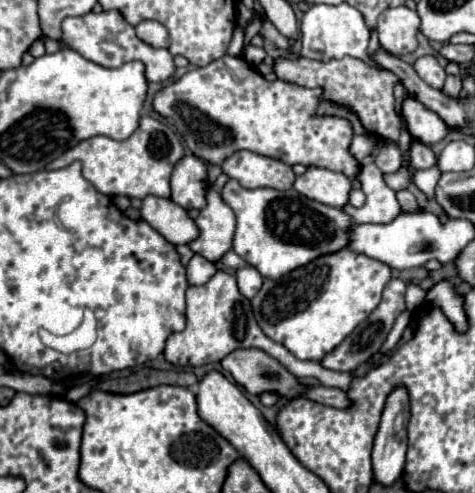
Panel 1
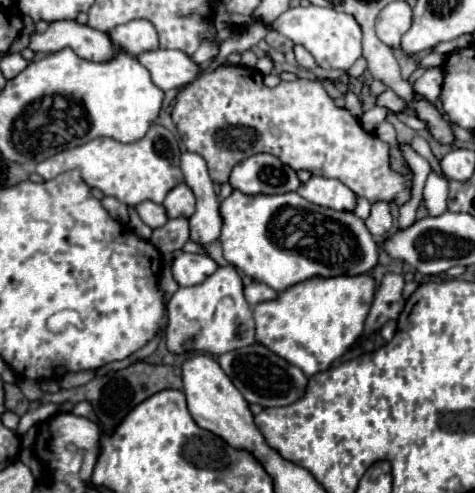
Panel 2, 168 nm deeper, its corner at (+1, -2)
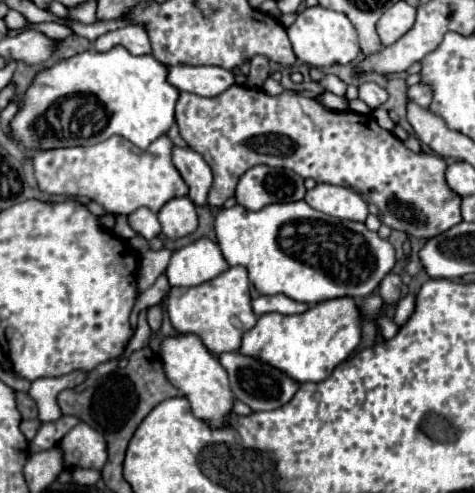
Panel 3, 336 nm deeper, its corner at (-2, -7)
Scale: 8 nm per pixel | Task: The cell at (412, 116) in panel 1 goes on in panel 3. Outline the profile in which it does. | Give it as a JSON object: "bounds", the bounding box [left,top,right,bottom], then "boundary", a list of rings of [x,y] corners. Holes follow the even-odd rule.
{"bounds":[359,83,387,109],"boundary":[[[361,83],[359,85],[359,99],[365,101],[371,109],[377,109],[387,101],[387,91],[377,83]]]}

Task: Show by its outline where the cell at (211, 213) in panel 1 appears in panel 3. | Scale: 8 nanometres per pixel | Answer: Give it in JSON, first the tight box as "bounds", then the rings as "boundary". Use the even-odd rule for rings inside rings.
{"bounds":[173,147,213,205],"boundary":[[[173,147],[173,165],[189,185],[189,199],[197,205],[205,205],[213,183],[213,175],[205,159],[189,147]]]}

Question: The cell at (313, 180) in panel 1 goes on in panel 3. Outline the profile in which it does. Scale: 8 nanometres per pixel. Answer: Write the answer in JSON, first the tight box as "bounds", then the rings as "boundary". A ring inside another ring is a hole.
{"bounds":[305,185,369,221],"boundary":[[[317,185],[315,189],[307,191],[305,201],[317,209],[323,211],[331,217],[337,219],[349,219],[349,221],[365,221],[369,211],[367,211],[367,203],[351,189],[347,187],[339,187],[339,185]]]}

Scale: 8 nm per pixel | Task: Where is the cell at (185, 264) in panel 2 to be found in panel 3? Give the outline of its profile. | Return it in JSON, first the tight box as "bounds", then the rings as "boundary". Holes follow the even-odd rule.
{"bounds":[165,237,229,287],"boundary":[[[201,237],[181,249],[175,249],[165,273],[171,287],[195,287],[211,281],[227,269],[229,263],[225,261],[219,245],[207,237]]]}

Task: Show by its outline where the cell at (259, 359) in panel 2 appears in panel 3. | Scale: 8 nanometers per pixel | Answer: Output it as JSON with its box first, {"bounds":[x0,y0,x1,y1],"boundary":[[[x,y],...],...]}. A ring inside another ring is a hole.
{"bounds":[219,353,299,411],"boundary":[[[223,353],[223,355],[219,355],[219,363],[229,373],[229,383],[231,383],[233,395],[239,401],[243,401],[245,405],[249,405],[253,411],[279,409],[281,405],[291,401],[291,397],[295,395],[295,391],[299,387],[291,377],[275,371],[275,367],[271,367],[267,363],[261,363],[259,359],[245,357],[241,353]]]}

